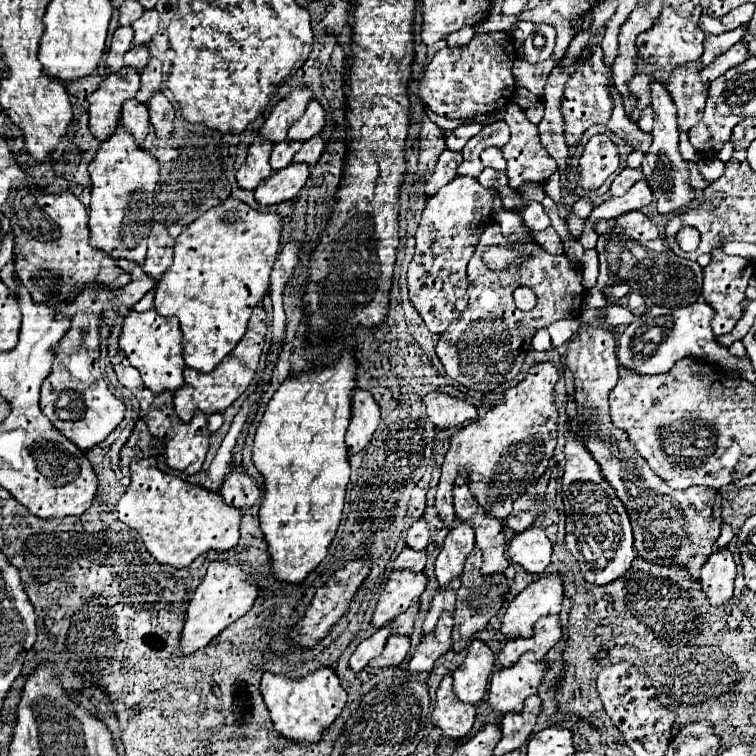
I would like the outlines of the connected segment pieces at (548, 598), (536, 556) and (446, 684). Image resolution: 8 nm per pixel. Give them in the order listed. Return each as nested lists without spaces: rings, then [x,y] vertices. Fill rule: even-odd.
[[[550,574],[532,582],[518,596],[514,596],[502,618],[502,636],[534,636],[534,624],[542,616],[560,614],[562,610],[562,578]]]
[[[530,526],[526,528],[526,532],[518,532],[518,536],[512,536],[508,544],[508,554],[512,562],[520,564],[526,572],[540,574],[550,564],[552,542],[542,528]]]
[[[444,676],[436,690],[436,706],[432,712],[432,724],[442,730],[446,738],[464,738],[474,724],[474,706],[458,700],[452,692],[452,676]]]

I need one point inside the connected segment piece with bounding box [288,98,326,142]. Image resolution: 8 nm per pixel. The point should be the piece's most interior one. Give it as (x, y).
(314, 118)

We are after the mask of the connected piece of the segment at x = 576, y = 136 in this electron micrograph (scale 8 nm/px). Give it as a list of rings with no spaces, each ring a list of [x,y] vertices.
[[[600,44],[592,48],[592,56],[586,64],[582,64],[566,82],[566,90],[562,96],[562,116],[564,116],[564,134],[566,134],[566,142],[568,146],[576,146],[580,142],[580,136],[584,134],[584,130],[588,130],[594,124],[606,124],[612,112],[612,98],[608,94],[608,68],[602,62],[604,54]]]

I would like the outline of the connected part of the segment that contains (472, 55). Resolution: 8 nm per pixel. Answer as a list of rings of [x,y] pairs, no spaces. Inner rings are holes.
[[[506,32],[474,34],[466,46],[444,46],[434,54],[420,80],[420,98],[434,112],[448,118],[472,118],[476,114],[494,114],[504,108],[516,90],[512,64],[516,48],[512,36]]]

